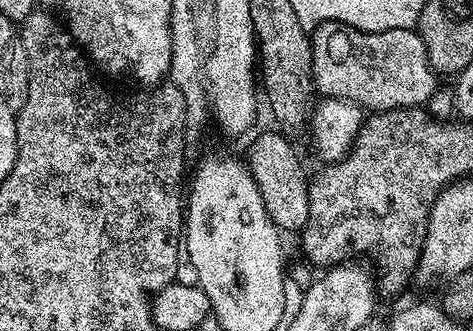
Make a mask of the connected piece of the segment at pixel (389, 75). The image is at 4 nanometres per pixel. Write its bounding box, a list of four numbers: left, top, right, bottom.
[310,20,440,112]

